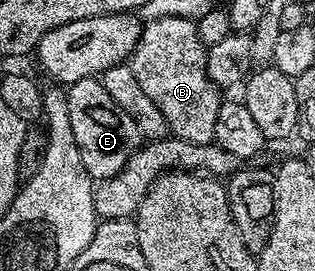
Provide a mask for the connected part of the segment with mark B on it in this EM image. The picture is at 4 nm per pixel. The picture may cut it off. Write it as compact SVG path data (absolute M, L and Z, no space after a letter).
M169 17L145 22L142 37L128 58L136 83L140 83L148 99L160 107L169 132L182 141L197 145L214 141L216 115L220 115L223 103L218 86L208 77L207 48L198 34L197 21Z

